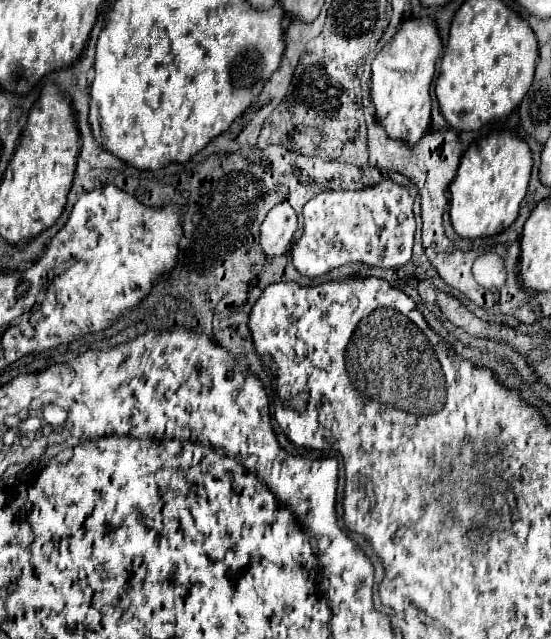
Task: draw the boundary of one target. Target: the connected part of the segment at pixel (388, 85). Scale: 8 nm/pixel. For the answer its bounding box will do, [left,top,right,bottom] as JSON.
[372,17,442,145]

